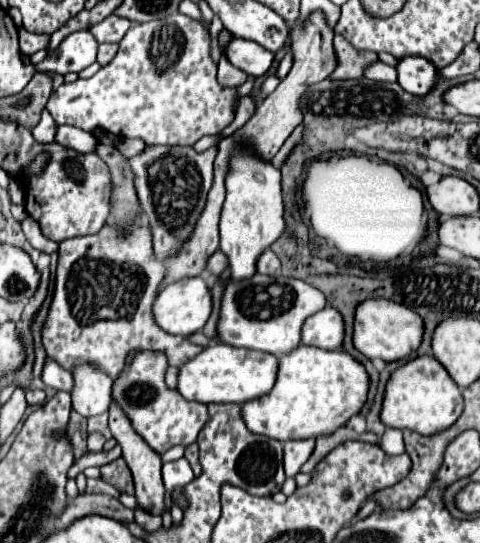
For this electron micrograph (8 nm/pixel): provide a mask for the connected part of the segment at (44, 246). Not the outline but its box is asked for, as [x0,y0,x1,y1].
[23,217,59,271]

